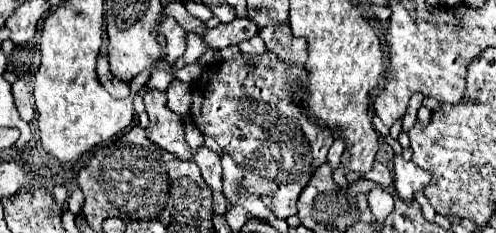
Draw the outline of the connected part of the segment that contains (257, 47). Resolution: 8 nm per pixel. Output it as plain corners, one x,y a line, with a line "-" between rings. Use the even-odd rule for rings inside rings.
255,35
255,37
247,39
247,41
241,41
237,47
241,49
241,53
251,53
251,55
263,53
263,51
267,49
267,47
265,47
265,43
259,39
259,35

